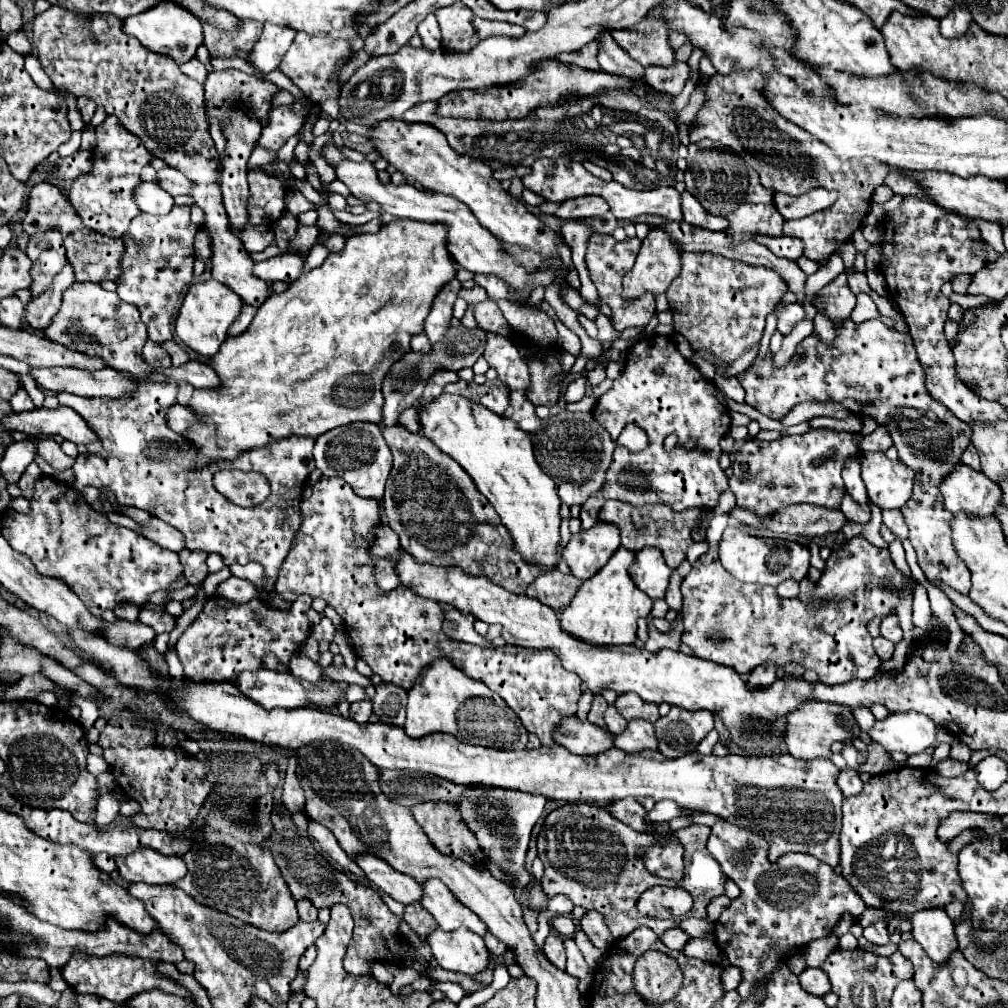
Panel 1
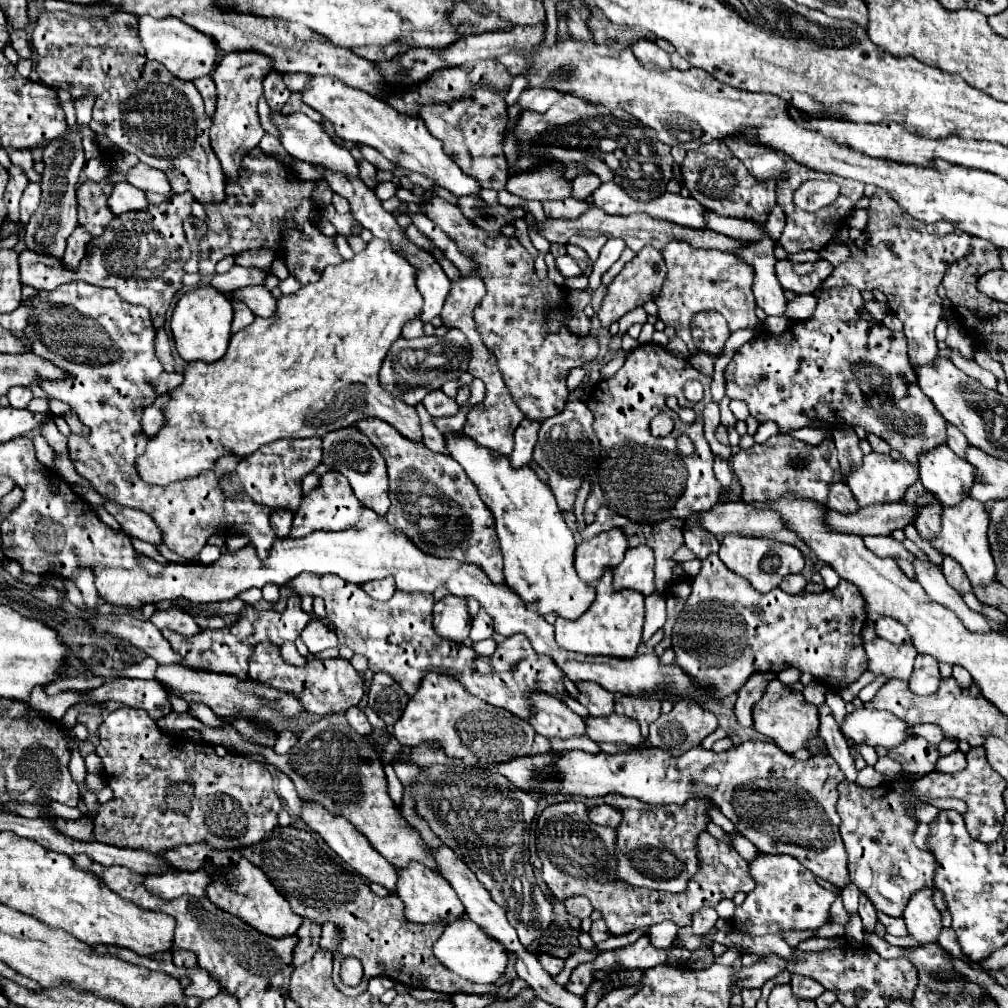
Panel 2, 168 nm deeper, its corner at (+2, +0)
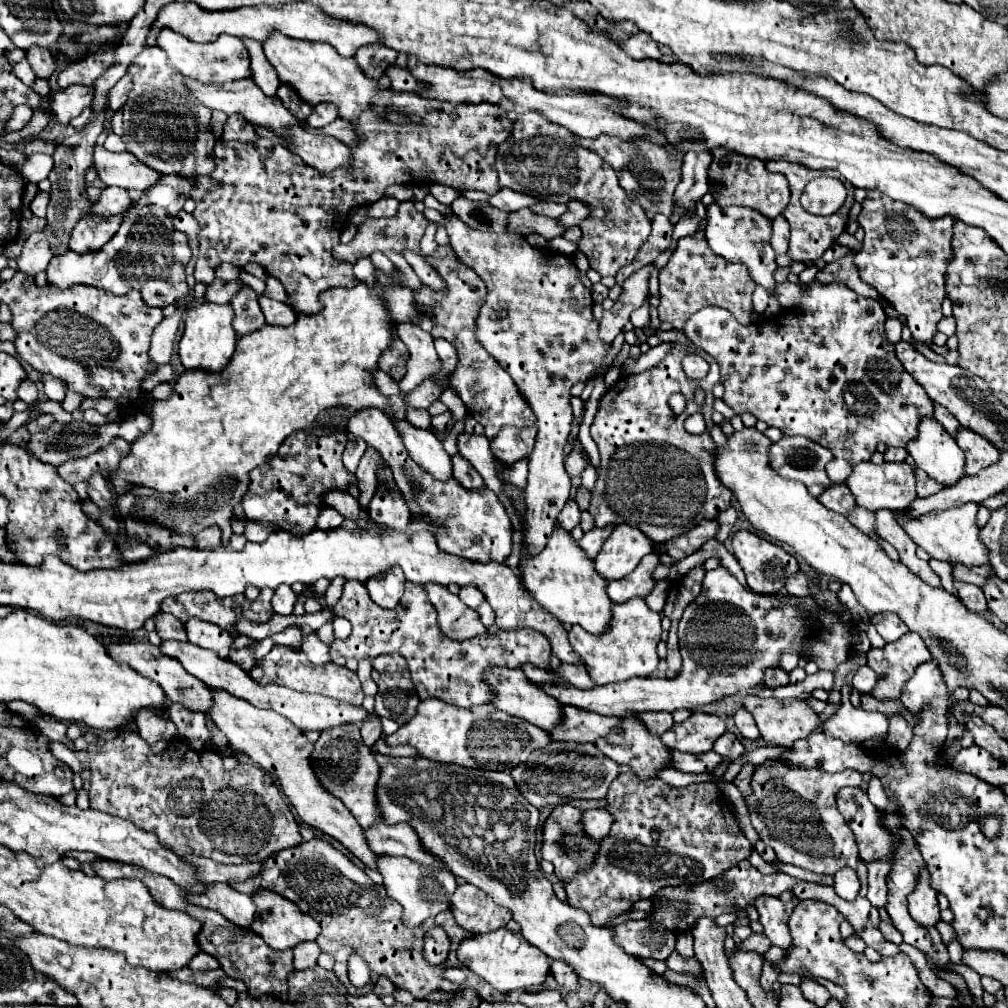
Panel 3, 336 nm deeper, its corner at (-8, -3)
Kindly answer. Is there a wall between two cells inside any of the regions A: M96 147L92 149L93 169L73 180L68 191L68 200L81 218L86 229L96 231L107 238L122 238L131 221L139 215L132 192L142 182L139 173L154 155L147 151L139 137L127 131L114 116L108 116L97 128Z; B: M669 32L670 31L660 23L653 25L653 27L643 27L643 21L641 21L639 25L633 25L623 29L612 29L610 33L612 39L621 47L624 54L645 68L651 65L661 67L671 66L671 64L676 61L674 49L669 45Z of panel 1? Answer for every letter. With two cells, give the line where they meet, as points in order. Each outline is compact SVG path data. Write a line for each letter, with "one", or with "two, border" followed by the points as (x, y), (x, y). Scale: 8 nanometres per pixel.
A: one
B: one

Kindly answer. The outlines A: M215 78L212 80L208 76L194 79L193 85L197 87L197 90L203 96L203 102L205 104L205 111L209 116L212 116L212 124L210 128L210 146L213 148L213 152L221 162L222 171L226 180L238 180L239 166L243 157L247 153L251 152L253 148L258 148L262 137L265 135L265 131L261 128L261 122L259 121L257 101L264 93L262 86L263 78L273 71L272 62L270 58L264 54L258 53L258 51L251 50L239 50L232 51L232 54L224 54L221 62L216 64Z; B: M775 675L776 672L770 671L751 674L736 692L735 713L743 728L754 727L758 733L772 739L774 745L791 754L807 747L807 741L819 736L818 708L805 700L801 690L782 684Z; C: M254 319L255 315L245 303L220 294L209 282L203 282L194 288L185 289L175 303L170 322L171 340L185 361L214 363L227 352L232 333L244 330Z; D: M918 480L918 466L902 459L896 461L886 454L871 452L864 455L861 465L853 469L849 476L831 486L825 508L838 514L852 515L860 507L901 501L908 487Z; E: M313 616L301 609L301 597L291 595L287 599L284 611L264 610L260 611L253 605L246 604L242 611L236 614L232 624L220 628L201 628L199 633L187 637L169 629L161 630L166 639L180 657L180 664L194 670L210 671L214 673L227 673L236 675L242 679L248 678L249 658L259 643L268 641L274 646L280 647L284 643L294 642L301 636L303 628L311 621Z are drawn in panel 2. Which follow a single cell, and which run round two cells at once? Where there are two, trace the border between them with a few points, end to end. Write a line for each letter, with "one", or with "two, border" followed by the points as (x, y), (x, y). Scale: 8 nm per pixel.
A: two, border (213, 80), (216, 97), (212, 115)
B: two, border (775, 678), (768, 683), (764, 692), (752, 707), (754, 726)
C: two, border (232, 299), (233, 315), (229, 328), (232, 332)
D: two, border (844, 480), (853, 498), (860, 506)
E: one

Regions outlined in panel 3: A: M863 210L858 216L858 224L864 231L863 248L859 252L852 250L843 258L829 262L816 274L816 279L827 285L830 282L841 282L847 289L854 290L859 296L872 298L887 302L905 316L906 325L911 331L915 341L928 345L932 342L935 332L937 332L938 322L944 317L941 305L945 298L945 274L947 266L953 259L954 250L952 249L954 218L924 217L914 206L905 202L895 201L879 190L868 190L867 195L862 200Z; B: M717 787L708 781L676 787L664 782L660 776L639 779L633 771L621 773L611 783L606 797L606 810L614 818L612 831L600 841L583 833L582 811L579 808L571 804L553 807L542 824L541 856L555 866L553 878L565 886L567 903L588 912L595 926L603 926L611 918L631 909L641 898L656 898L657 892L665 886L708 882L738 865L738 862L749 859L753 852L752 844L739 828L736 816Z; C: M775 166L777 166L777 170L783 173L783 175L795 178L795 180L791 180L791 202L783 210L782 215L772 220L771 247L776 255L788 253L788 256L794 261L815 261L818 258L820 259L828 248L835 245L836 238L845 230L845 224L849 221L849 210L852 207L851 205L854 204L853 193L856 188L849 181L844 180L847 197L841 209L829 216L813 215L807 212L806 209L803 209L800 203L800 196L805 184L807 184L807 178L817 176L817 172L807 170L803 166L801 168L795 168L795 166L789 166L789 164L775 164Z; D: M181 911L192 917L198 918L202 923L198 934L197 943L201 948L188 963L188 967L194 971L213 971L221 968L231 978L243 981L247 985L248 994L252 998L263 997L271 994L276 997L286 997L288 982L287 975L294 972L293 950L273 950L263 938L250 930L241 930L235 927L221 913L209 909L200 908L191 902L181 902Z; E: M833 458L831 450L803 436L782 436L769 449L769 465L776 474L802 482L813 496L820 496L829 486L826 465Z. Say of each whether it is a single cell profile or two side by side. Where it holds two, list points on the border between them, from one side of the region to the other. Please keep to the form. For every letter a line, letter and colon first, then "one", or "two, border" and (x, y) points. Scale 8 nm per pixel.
A: two, border (858, 252), (853, 257), (853, 260), (859, 276), (882, 299)
B: two, border (599, 841), (597, 853), (591, 863), (581, 868), (569, 880), (563, 883)
C: two, border (782, 215), (789, 226), (788, 252)
D: two, border (201, 951), (209, 953), (218, 962), (220, 967)
E: one

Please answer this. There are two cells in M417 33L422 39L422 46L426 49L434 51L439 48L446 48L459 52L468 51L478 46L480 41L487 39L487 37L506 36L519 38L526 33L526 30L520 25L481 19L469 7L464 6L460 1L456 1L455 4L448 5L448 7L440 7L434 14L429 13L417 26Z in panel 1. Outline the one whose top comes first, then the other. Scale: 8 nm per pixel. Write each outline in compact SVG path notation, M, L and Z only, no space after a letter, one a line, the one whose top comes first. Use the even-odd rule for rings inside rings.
M460 1L440 7L434 14L441 29L442 47L451 51L468 51L487 37L519 38L526 33L520 25L481 19Z
M429 13L425 19L417 26L417 33L422 39L422 46L434 51L443 48L441 41L441 29L436 20L435 14Z

